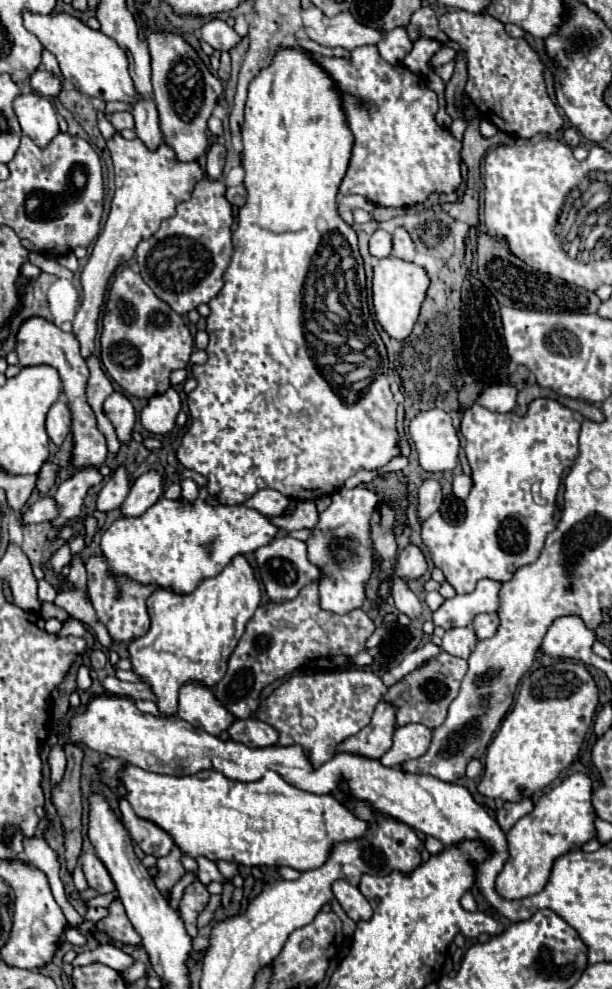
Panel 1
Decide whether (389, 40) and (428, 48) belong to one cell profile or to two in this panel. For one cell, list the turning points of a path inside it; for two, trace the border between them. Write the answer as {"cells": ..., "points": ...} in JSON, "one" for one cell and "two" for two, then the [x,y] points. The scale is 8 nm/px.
{"cells":"two","points":[[403,64],[404,59],[410,54],[410,51],[412,50],[413,42]]}

